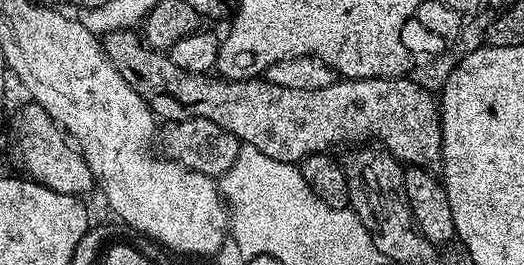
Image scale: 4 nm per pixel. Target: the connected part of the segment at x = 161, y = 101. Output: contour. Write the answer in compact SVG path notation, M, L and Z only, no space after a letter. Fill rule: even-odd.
M135 29L116 30L103 39L108 59L118 68L122 80L144 97L157 119L165 123L182 120L214 120L218 128L226 128L243 145L258 148L270 156L270 160L295 162L297 164L312 154L331 151L331 146L354 144L379 144L401 164L436 168L442 162L442 124L440 104L433 91L422 88L411 77L399 78L349 78L337 80L326 88L282 88L260 78L243 78L237 82L219 76L182 72L167 53L154 50Z

